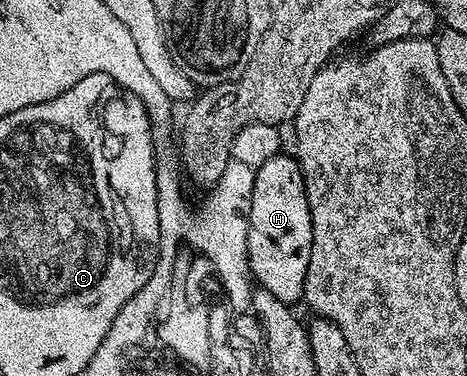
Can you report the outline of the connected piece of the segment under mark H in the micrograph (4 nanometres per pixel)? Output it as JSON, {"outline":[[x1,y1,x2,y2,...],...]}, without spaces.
{"outline":[[291,153,276,154,255,167,254,192,248,217,248,267,259,289,289,304,304,296,306,268,312,251,310,204,306,200,300,164]]}

